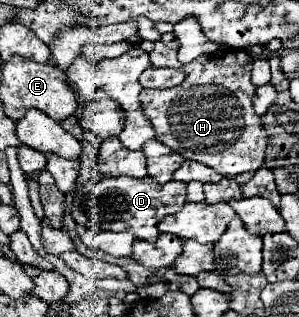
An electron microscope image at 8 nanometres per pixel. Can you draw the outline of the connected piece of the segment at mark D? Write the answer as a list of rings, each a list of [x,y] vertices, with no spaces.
[[[105,177],[97,183],[87,183],[77,189],[73,203],[73,219],[89,229],[105,229],[105,231],[131,231],[137,239],[157,241],[159,229],[157,223],[181,209],[185,205],[185,189],[181,181],[169,181],[159,185],[153,177]]]

